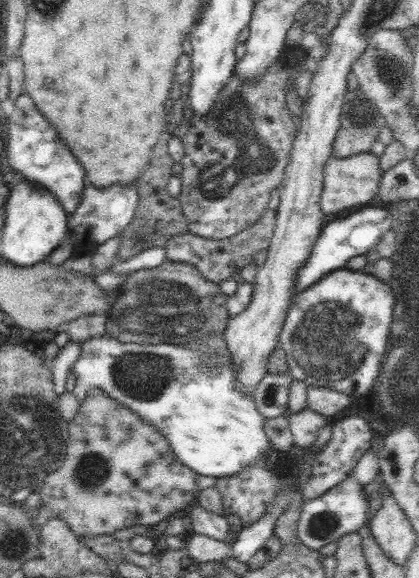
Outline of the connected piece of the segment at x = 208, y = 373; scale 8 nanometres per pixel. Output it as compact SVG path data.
M106 334L93 336L81 345L80 356L72 366L76 377L73 392L77 399L80 402L85 400L91 388L107 392L115 401L157 426L159 432L169 440L179 461L195 470L198 475L214 478L239 475L239 471L245 471L247 467L251 467L251 463L257 463L269 449L273 450L273 444L263 428L267 418L257 410L254 396L243 392L235 380L237 370L223 334L205 334L187 344L123 343Z

